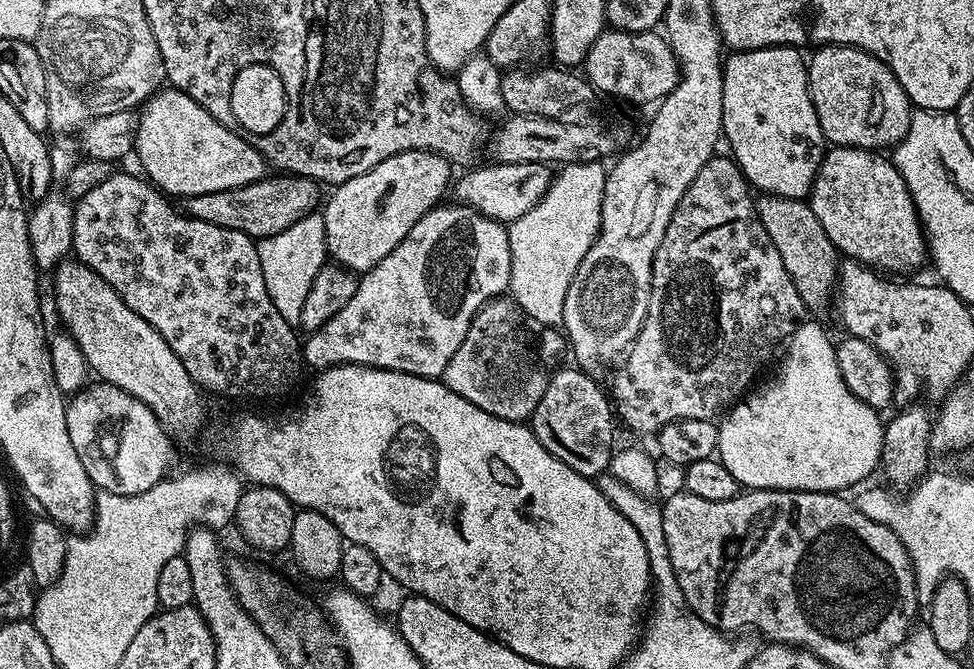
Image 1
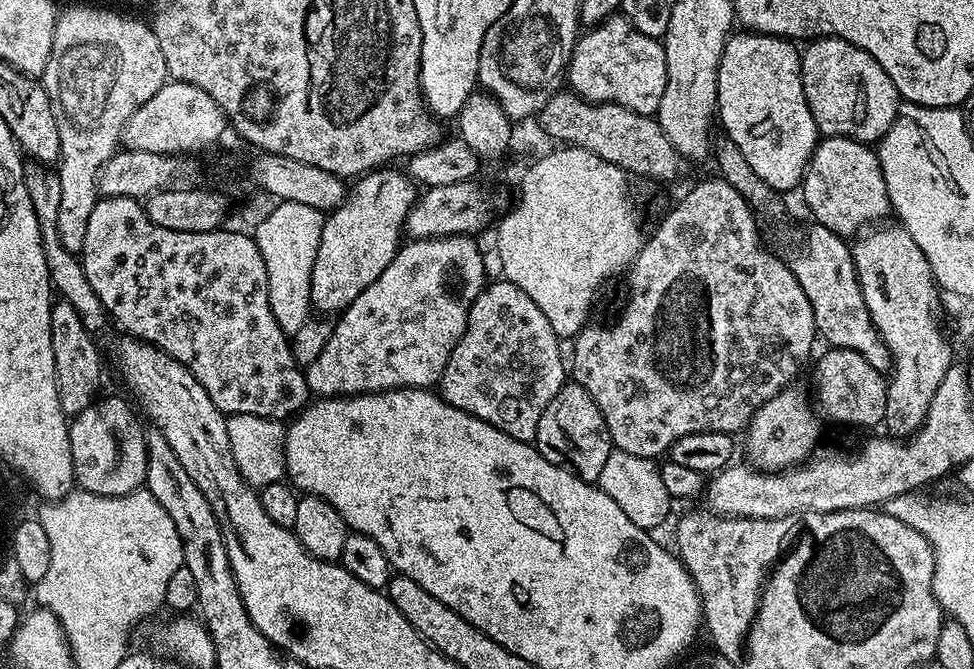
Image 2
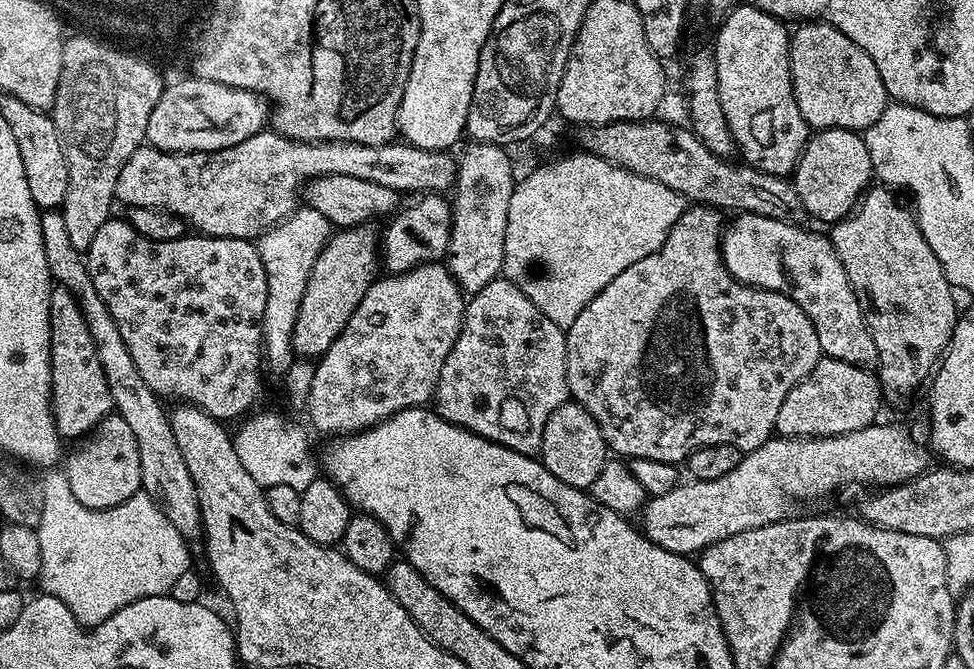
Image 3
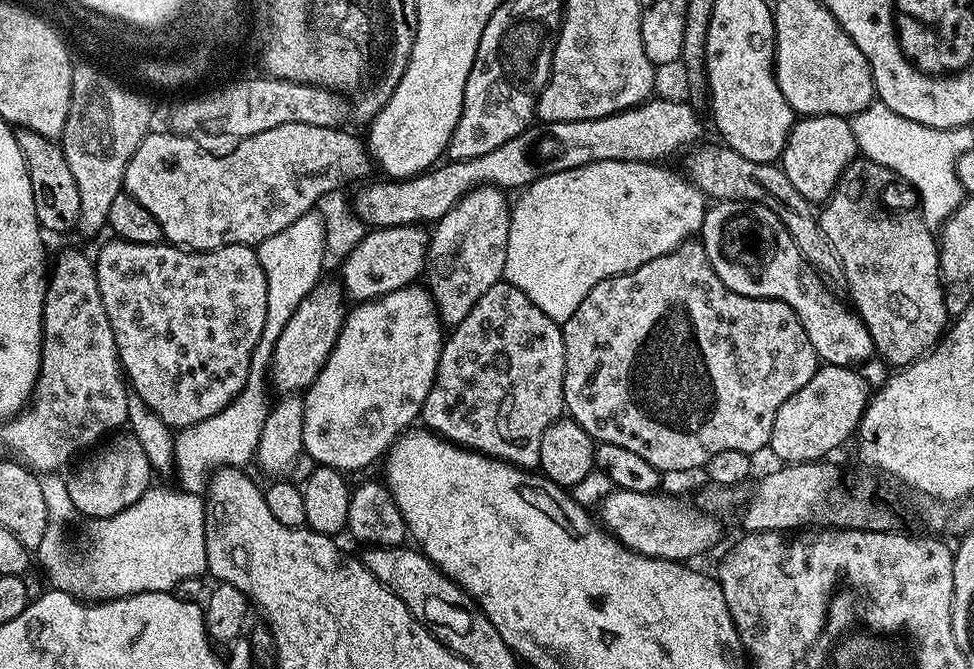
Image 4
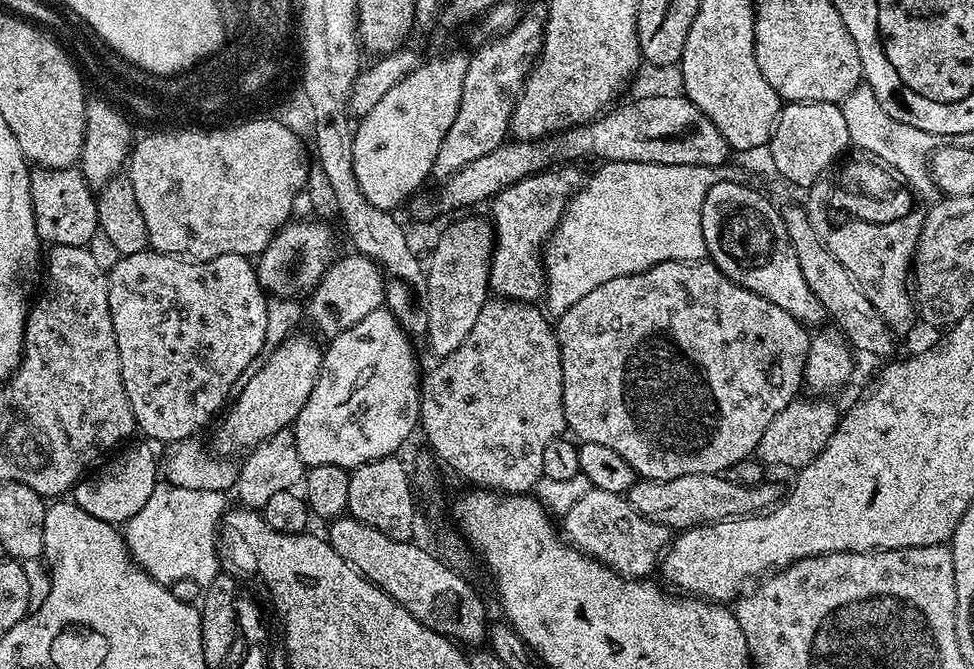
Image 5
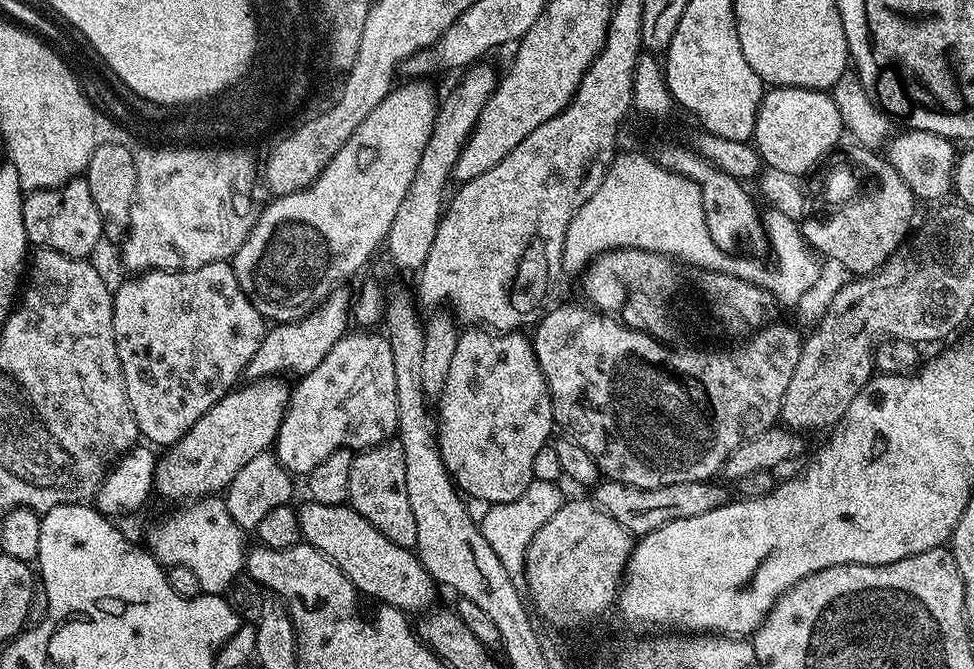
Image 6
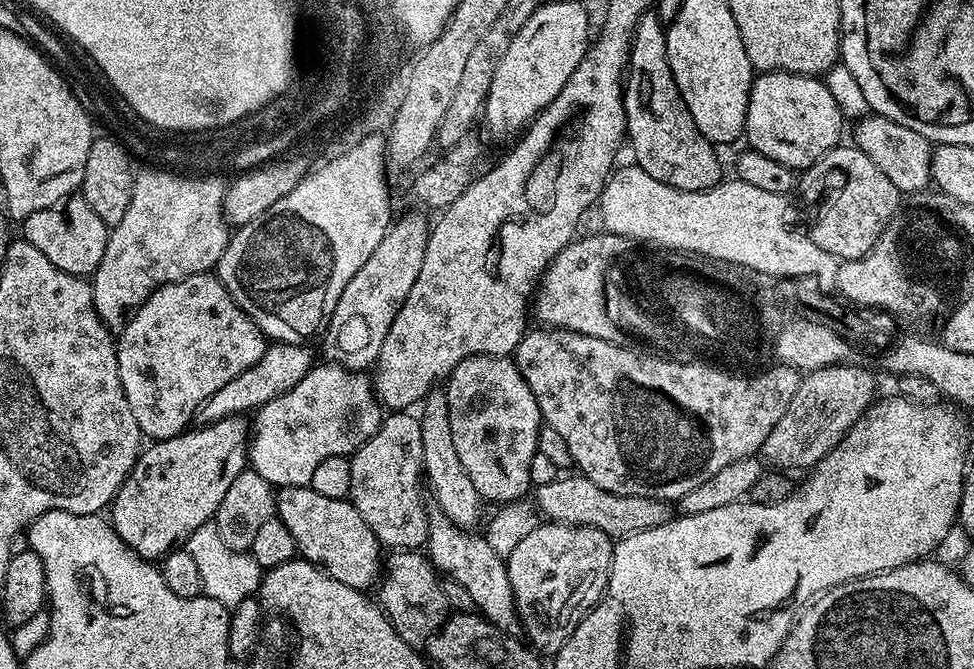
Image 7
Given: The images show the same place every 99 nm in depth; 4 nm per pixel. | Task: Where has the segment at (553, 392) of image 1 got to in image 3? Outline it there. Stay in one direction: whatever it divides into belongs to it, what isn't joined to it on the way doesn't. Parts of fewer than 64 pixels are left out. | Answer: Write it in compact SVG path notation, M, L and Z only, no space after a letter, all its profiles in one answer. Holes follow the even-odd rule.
M569 402L558 406L558 410L546 418L538 456L554 478L566 482L566 486L588 490L610 459L610 449L602 438L602 430L598 430L598 422L590 418L581 404Z

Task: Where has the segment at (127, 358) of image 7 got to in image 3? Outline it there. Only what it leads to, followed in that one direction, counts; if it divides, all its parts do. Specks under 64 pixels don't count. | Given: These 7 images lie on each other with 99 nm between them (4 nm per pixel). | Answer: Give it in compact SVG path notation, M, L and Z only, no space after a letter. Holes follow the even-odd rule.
M109 218L106 222L102 222L102 227L98 229L98 234L94 234L94 242L90 242L86 259L88 262L88 273L90 274L90 282L94 282L94 290L98 290L98 298L102 298L102 302L106 302L106 310L110 310L110 318L114 318L114 322L118 322L118 330L122 334L122 342L126 342L126 350L130 350L130 358L134 358L134 366L138 366L138 374L142 374L142 378L146 382L146 386L150 386L150 390L154 390L156 395L161 398L173 396L173 401L187 402L194 408L201 408L206 414L210 414L215 420L221 422L229 422L228 420L239 421L245 414L251 413L256 407L256 399L260 396L260 391L264 388L264 380L260 377L260 364L262 368L262 349L264 339L262 338L262 318L266 310L266 270L262 266L262 258L260 257L259 247L253 241L239 240L238 238L222 238L221 236L205 236L203 234L185 234L176 240L147 240L142 234L138 234L138 230L134 230L134 226L130 226L127 219Z

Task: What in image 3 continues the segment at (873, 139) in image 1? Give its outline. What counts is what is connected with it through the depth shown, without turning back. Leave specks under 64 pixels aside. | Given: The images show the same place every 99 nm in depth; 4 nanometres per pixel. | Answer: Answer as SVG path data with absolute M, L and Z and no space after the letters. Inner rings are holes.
M809 20L801 23L800 28L791 33L788 46L790 58L790 74L792 75L792 93L798 102L798 110L802 110L802 118L809 129L845 128L851 132L863 133L865 128L874 126L878 118L882 118L882 110L886 110L890 97L886 86L882 82L882 74L878 74L878 66L874 66L870 54L862 50L842 30L825 24L822 20Z

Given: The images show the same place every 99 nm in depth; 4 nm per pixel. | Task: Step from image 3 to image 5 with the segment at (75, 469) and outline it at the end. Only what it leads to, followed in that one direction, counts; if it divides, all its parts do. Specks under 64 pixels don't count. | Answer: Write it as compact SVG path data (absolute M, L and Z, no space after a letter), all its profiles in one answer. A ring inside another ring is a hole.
M143 443L133 448L125 447L125 452L121 456L113 455L101 472L93 471L85 475L74 489L75 504L86 510L86 514L94 514L94 518L107 524L123 526L130 518L134 518L134 514L146 506L146 501L150 499L150 494L154 494L158 483L158 452L156 456L152 449L155 447L151 443Z

